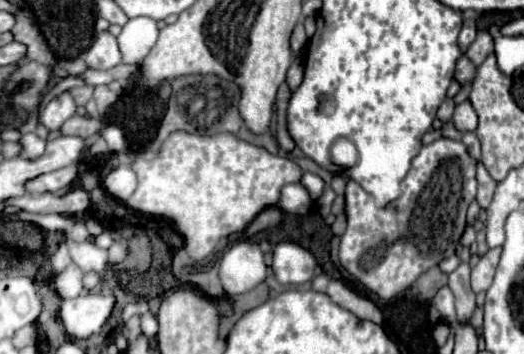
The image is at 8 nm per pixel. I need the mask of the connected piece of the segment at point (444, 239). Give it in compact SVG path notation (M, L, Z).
M439 138L419 150L401 182L401 196L383 208L355 180L349 180L347 230L339 246L341 266L383 300L407 290L423 272L455 254L467 224L467 208L477 194L475 170L477 162L461 142Z

